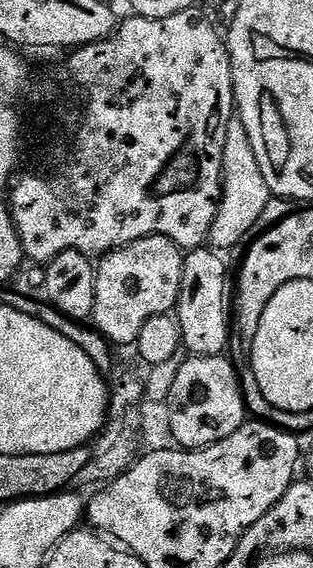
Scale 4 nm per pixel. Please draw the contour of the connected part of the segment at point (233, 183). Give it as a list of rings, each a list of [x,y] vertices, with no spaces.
[[[233,118],[225,130],[223,196],[219,199],[217,218],[211,227],[210,243],[219,250],[237,247],[254,230],[255,223],[266,214],[267,203],[272,203],[272,200],[271,191],[265,182],[265,174],[261,174],[261,166],[257,166],[257,154],[253,154],[249,134],[242,122]]]

